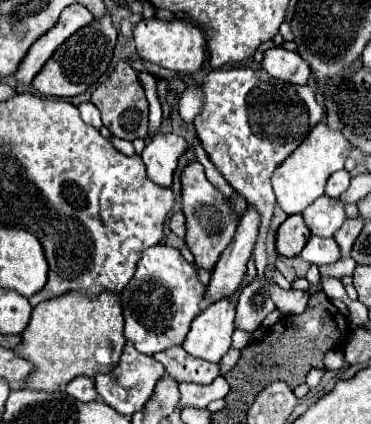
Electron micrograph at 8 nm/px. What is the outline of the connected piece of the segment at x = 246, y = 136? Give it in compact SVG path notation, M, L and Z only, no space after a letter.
M213 70L205 76L201 88L203 110L197 114L193 124L209 160L247 200L247 204L257 208L261 214L259 240L255 244L253 258L257 272L263 274L267 268L265 236L275 206L271 174L307 138L311 128L321 122L323 110L317 104L315 90L311 86L279 82L263 70Z

